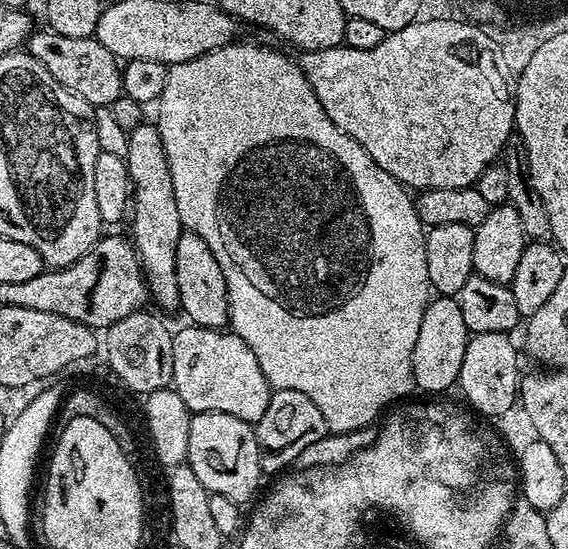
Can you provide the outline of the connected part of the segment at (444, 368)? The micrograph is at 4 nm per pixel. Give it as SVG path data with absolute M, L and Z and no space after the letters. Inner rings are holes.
M430 299L419 326L419 338L415 338L413 378L416 387L421 387L425 392L441 392L449 387L452 389L463 366L463 354L470 335L469 327L463 322L463 310L459 310L456 299Z

